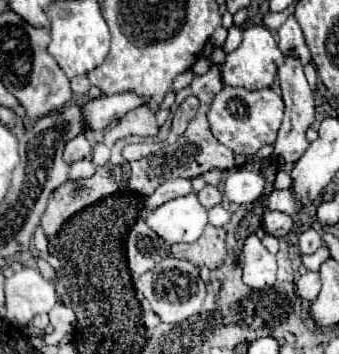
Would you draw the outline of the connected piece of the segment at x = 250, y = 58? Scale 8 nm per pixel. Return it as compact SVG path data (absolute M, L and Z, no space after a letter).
M248 27L244 33L242 45L226 55L226 63L222 65L224 85L244 87L244 89L270 89L274 85L274 77L278 67L284 63L284 55L272 37L268 27Z

